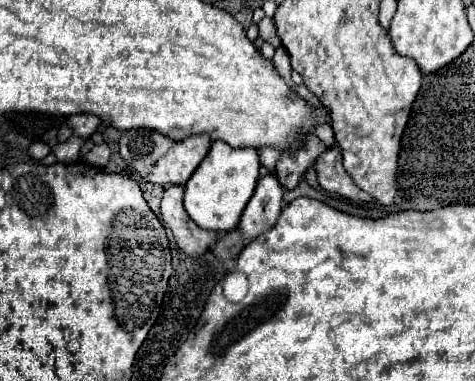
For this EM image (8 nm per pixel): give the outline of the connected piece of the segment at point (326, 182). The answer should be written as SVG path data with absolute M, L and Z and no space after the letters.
M333 147L333 151L325 151L323 155L319 155L319 159L315 161L315 169L317 169L319 185L325 191L331 191L331 193L337 193L345 199L361 201L361 203L369 203L373 199L371 195L367 195L365 191L355 187L351 177L345 173L339 147Z

